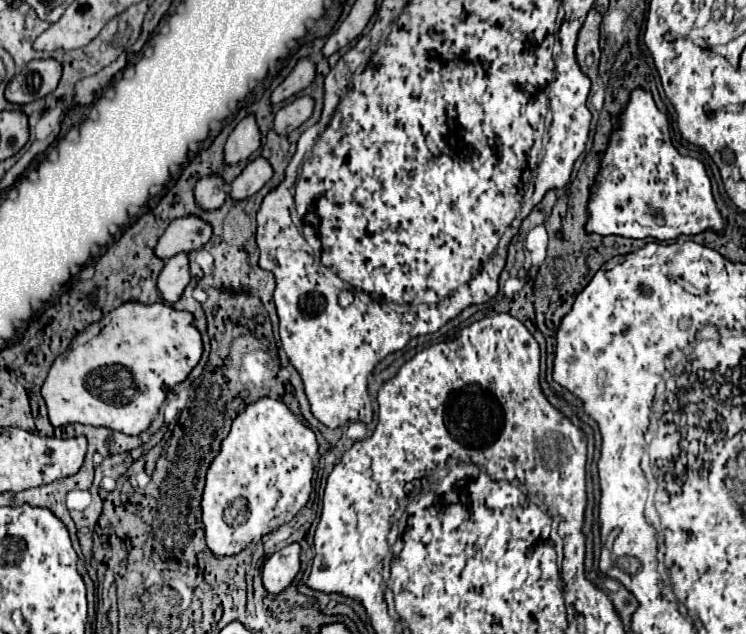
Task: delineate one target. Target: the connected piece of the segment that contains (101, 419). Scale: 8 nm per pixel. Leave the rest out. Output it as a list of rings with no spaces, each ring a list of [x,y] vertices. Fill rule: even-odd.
[[[124,303],[116,311],[104,315],[104,319],[100,319],[98,323],[92,323],[92,327],[86,327],[72,339],[70,347],[60,357],[56,357],[42,385],[42,397],[48,407],[50,423],[54,427],[84,423],[108,427],[126,435],[138,435],[152,423],[168,391],[188,377],[200,357],[202,339],[198,329],[192,325],[190,313],[176,311],[166,303]]]

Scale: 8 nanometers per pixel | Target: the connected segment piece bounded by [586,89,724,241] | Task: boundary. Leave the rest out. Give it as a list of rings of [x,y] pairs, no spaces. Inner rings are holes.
[[[642,89],[632,93],[604,161],[610,163],[612,173],[596,185],[594,195],[590,197],[588,233],[632,239],[656,237],[658,241],[670,241],[678,235],[696,235],[706,229],[720,233],[724,229],[706,169],[698,159],[682,157],[670,145],[668,119],[658,111],[650,93]]]

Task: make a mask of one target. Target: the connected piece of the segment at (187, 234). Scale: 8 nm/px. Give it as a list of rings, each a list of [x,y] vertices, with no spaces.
[[[192,215],[184,219],[174,219],[166,227],[164,235],[158,239],[154,255],[166,261],[178,253],[190,253],[194,249],[204,247],[210,237],[212,237],[212,227],[202,219]]]

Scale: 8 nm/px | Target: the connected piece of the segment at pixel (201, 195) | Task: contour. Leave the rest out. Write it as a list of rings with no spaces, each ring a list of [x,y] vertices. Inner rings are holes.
[[[218,175],[200,179],[194,187],[194,197],[196,197],[196,205],[204,211],[220,209],[226,201],[226,191],[224,191],[222,179]]]

